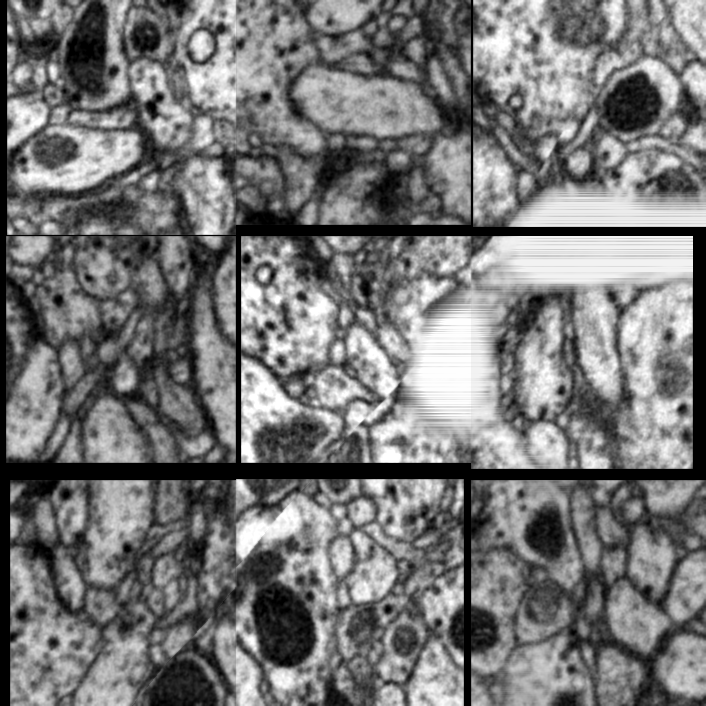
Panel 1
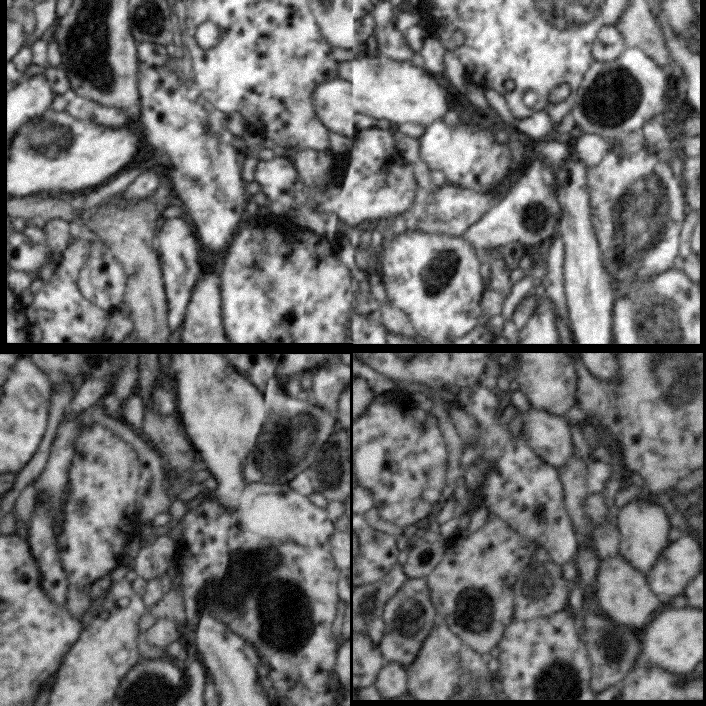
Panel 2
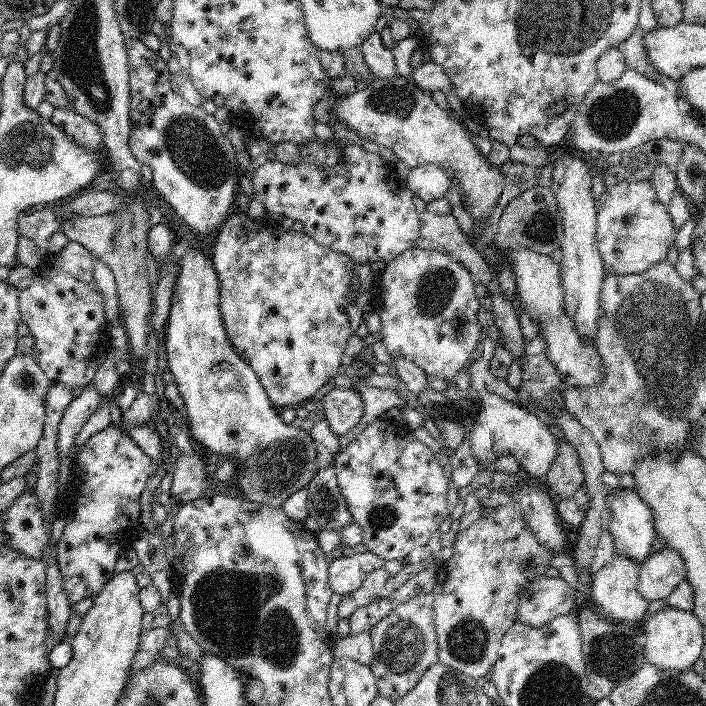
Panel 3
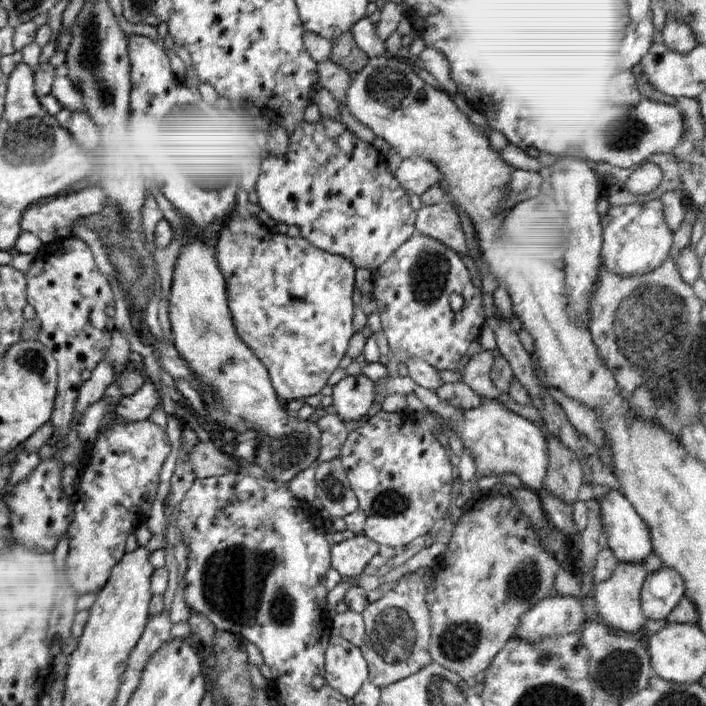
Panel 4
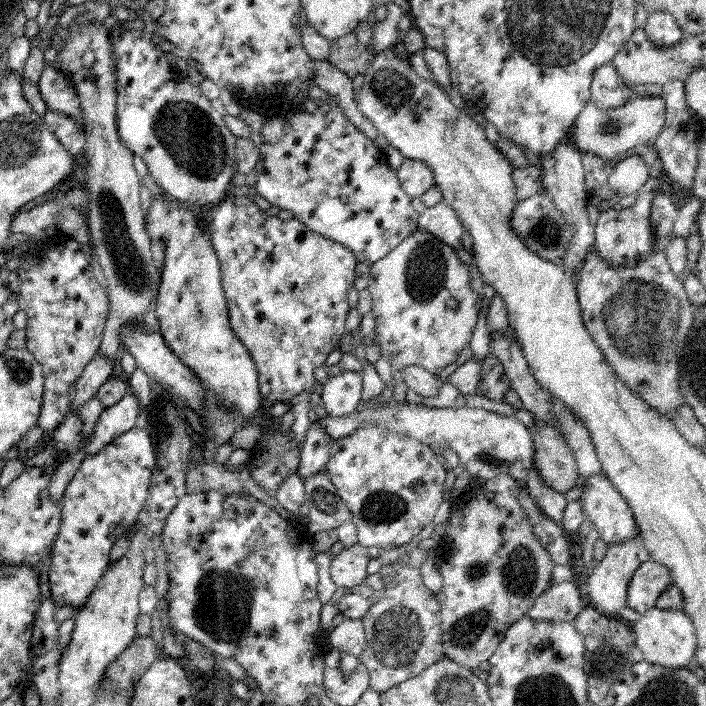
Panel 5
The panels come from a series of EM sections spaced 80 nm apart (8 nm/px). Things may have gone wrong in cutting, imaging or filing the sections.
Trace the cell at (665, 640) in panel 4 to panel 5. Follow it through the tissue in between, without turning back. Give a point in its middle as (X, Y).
(667, 639)

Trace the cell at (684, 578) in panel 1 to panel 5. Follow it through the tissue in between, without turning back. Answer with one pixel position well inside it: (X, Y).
(652, 579)

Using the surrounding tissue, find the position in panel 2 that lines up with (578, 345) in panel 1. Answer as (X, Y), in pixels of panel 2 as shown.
(581, 339)

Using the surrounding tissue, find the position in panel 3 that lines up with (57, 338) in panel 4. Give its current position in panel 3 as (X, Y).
(48, 355)

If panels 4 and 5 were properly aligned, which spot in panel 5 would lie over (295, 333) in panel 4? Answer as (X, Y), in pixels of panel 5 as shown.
(288, 323)

